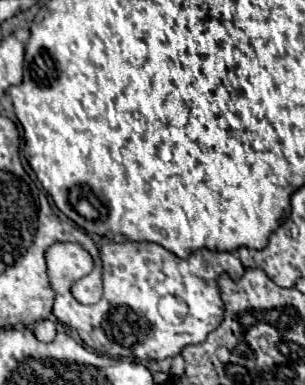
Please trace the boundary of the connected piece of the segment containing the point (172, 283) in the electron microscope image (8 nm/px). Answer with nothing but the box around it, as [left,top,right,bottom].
[51,242,245,360]

